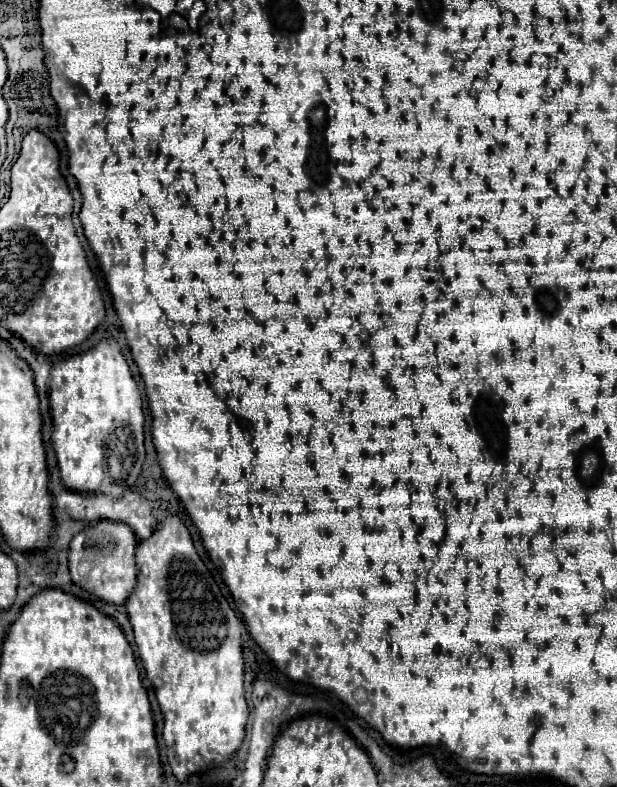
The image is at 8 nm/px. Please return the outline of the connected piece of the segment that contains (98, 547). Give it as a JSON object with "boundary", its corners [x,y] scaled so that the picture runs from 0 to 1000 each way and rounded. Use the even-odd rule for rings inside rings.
{"boundary":[[[165,661],[156,668],[136,671],[130,679],[120,681],[113,689],[113,729],[117,737],[136,747],[139,752],[152,755],[156,760],[175,767],[201,767],[204,760],[214,755],[224,734],[224,719],[217,712],[220,701],[220,681],[217,676],[198,663]]]}

